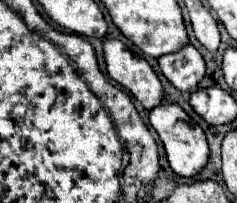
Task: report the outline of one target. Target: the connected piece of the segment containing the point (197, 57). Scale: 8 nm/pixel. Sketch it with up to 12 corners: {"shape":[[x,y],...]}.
{"shape":[[194,45],[158,57],[178,91],[192,91],[206,73]]}

